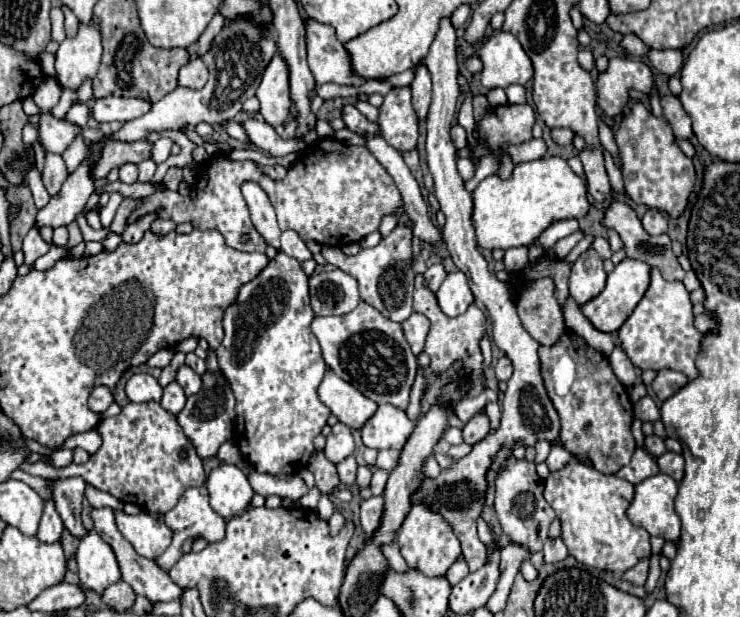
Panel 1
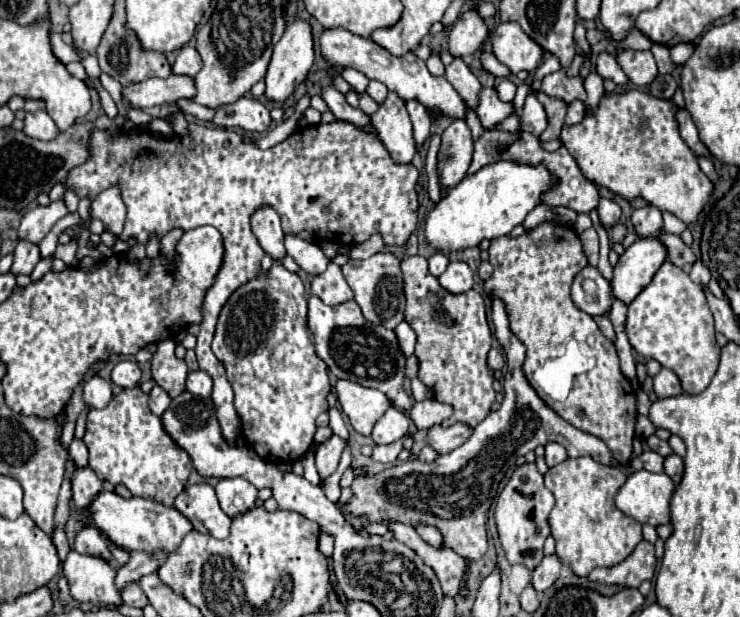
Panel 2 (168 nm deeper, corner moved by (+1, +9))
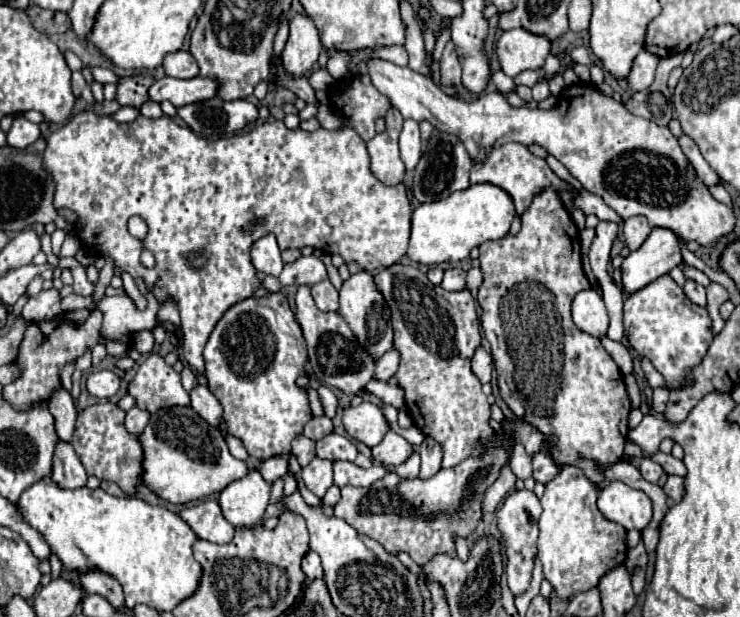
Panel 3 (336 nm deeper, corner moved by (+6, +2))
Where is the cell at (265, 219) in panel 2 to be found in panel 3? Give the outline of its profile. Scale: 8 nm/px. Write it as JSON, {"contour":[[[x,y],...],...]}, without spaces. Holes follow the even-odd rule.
{"contour":[[[267,234],[265,238],[259,238],[251,246],[251,260],[253,266],[265,274],[279,276],[283,270],[283,260],[281,260],[281,250],[277,246],[275,234]]]}

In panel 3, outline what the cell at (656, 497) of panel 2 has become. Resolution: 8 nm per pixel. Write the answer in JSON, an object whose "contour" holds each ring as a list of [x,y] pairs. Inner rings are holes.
{"contour":[[[607,482],[597,506],[607,520],[621,524],[625,530],[645,530],[653,518],[651,498],[623,482]]]}

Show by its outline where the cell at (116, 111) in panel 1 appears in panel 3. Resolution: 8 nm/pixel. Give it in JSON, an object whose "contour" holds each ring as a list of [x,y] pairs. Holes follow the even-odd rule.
{"contour":[[[161,78],[149,88],[149,100],[161,104],[165,100],[173,102],[173,106],[181,108],[193,102],[209,100],[217,92],[217,82],[211,78],[189,78],[189,80],[179,80],[179,78]]]}

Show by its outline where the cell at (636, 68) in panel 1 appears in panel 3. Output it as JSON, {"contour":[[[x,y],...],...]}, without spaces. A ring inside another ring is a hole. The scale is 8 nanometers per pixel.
{"contour":[[[641,50],[637,54],[637,58],[633,60],[633,66],[631,66],[631,72],[627,76],[627,84],[633,92],[639,92],[639,90],[645,90],[651,86],[657,62],[659,62],[659,58],[647,50]]]}

